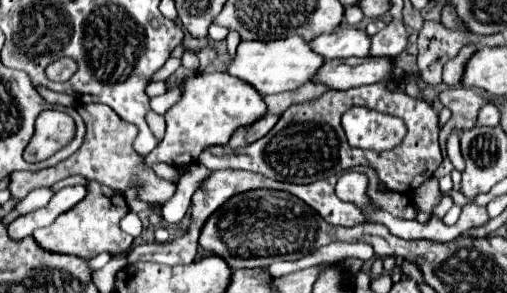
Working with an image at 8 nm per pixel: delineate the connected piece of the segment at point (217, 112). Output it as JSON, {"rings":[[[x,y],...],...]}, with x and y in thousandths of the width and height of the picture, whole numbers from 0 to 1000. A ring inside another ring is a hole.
{"rings":[[[387,246],[383,259],[363,273],[359,341],[343,355],[323,396],[323,478],[296,526],[280,532],[280,560],[288,573],[300,573],[308,553],[327,553],[335,567],[371,567],[391,546],[406,498],[446,498],[462,444],[493,430],[493,416],[505,416],[517,396],[525,396],[525,355],[521,334],[501,307],[501,294],[446,246]]]}

